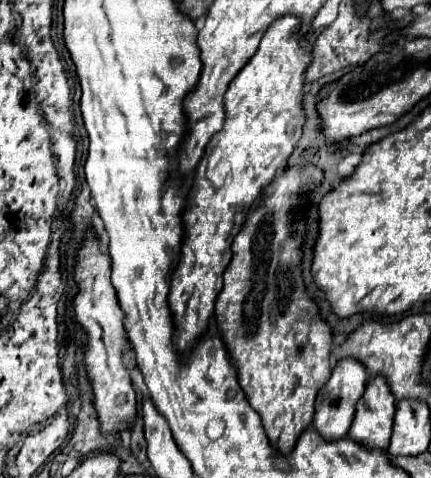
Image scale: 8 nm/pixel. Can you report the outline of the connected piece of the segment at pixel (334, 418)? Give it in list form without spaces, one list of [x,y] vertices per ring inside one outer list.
[[[337,361],[337,365],[331,371],[329,381],[319,389],[317,399],[315,399],[315,415],[313,415],[313,427],[329,441],[341,439],[349,433],[349,427],[353,423],[355,415],[355,403],[365,391],[367,383],[367,369],[359,365],[357,361]]]

